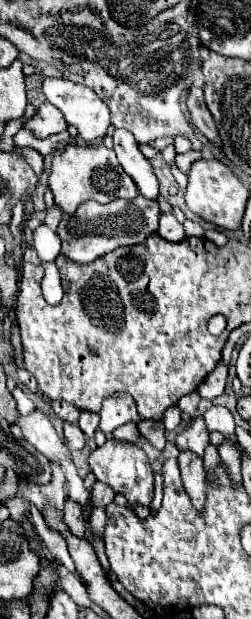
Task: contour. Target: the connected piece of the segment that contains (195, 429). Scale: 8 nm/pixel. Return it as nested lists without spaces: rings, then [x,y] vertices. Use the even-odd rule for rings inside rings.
[[[195,417],[187,429],[183,429],[175,439],[179,451],[195,451],[197,455],[203,455],[205,447],[209,445],[209,431],[205,429],[205,419]]]

